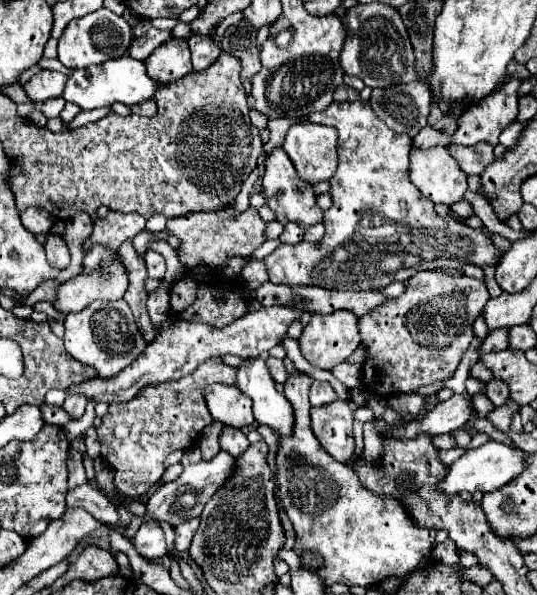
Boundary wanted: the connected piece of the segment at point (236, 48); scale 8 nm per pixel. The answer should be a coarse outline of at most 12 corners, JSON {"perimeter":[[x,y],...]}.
{"perimeter":[[248,23],[226,29],[222,51],[242,61],[240,79],[250,79],[260,71],[256,31]]}

